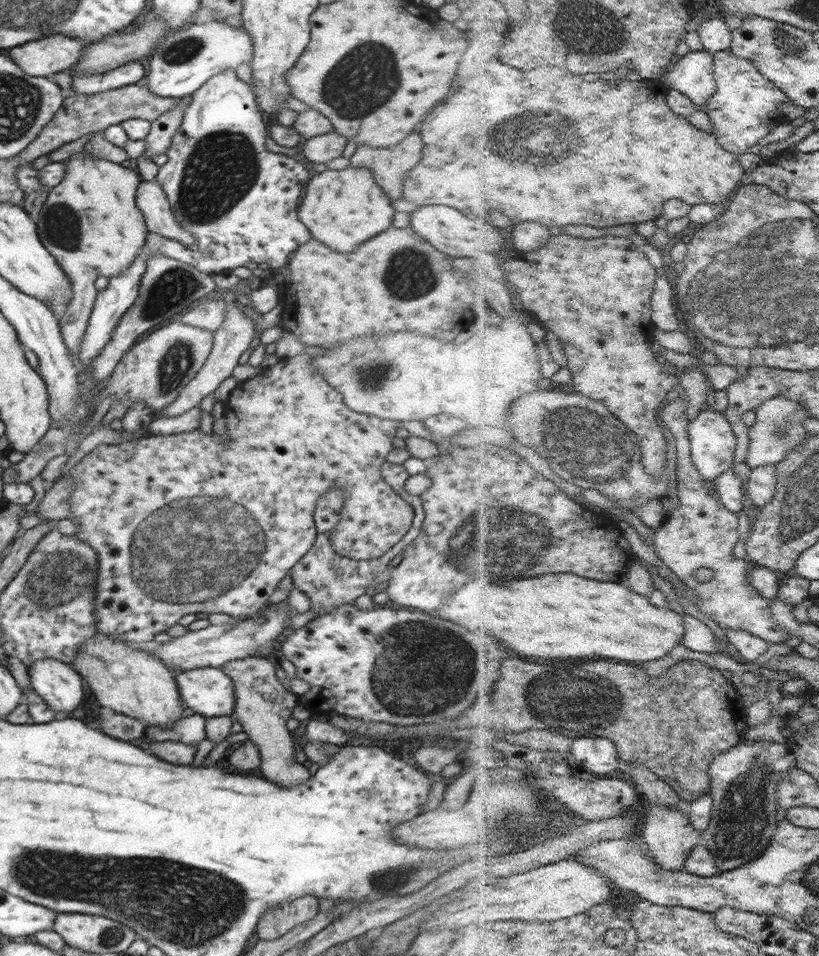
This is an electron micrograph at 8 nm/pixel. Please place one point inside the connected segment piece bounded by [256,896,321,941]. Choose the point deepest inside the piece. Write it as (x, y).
(275, 922)

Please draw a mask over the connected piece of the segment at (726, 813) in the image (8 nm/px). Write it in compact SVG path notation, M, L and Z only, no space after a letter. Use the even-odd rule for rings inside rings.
M745 738L740 746L720 755L711 766L712 790L715 798L712 824L703 832L704 844L719 860L721 872L731 871L763 857L779 830L779 790L787 772L799 766L797 756L788 745L750 742Z

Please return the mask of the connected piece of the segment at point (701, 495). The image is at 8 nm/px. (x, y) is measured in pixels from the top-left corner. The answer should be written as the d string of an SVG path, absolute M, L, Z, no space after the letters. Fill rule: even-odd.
M689 395L677 396L662 411L663 420L671 427L679 448L679 479L681 505L669 514L654 537L655 550L664 564L697 595L697 607L702 617L714 620L723 628L748 630L770 644L784 643L789 632L774 618L773 601L767 599L752 584L749 558L738 558L736 546L740 542L740 518L722 500L719 484L703 475L693 459L693 444L689 434ZM710 568L715 576L711 581L700 582L696 572Z

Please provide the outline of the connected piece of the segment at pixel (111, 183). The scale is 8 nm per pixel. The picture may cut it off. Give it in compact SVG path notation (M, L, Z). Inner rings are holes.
M75 153L63 160L65 175L62 182L53 186L44 201L43 207L35 218L40 243L56 259L60 269L66 273L72 287L72 302L59 313L59 325L65 345L74 361L74 367L84 372L84 364L80 362L80 345L87 329L87 322L95 302L96 290L94 281L99 276L112 277L124 274L128 266L132 266L142 252L148 228L142 211L136 206L135 194L142 178L134 167L122 167L110 160L93 157L90 153Z

